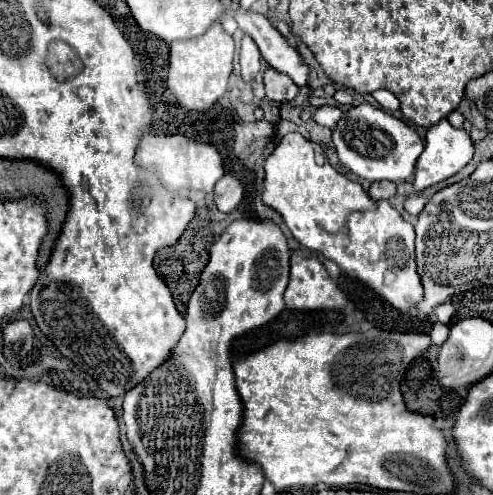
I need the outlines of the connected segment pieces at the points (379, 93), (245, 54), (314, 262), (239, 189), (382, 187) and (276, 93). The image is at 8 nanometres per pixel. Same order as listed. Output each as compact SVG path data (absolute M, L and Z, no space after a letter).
M375 90L371 96L379 102L379 106L381 106L383 110L395 112L400 108L400 102L397 96L395 96L393 92L389 92L389 90Z
M243 36L243 42L241 42L241 52L239 52L239 60L241 60L241 78L245 82L251 82L257 72L259 72L259 64L261 64L261 54L259 54L259 48L257 44L253 42L251 36Z
M301 248L291 254L291 278L285 290L285 304L289 310L343 310L347 304L347 294L329 278L325 266L319 262L317 254Z
M225 174L217 184L215 184L215 204L219 208L219 212L233 212L241 200L243 200L243 186L237 178L233 178L231 174Z
M373 182L369 188L369 194L375 200L389 200L391 196L395 196L395 184L393 182Z
M267 68L265 76L263 76L263 84L265 84L267 98L275 104L291 102L299 92L299 88L293 84L293 80L289 76L277 72L275 68Z

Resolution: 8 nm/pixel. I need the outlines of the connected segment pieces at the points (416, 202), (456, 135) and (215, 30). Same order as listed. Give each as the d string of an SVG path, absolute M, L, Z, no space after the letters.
M411 194L411 196L405 200L405 210L407 210L409 214L413 214L413 216L417 216L417 214L423 210L423 206L425 206L425 198L419 196L419 194Z
M441 120L439 124L431 126L427 130L427 142L425 142L425 150L417 160L417 168L415 168L415 190L421 192L433 184L439 184L443 180L447 180L449 176L457 174L463 166L467 166L471 162L475 154L473 148L473 140L469 136L469 132L465 132L463 128L453 128L447 120Z
M219 22L213 23L199 38L173 42L167 78L169 90L189 110L211 108L227 92L227 80L233 70L233 52L235 52L233 38L221 28Z

